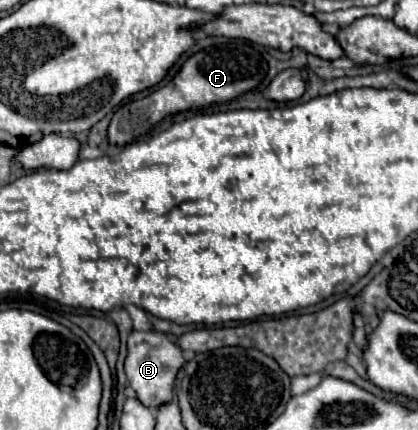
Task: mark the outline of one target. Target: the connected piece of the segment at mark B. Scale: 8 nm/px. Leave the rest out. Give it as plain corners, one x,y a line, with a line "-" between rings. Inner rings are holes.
132,330
132,334
128,336
128,356
124,362
124,372
126,372
128,384
134,388
138,400
144,406
156,408
156,406
172,400
174,378
176,378
178,370
182,368
182,364
184,364
182,350
178,348
174,336
162,334
156,330
148,330
148,332

